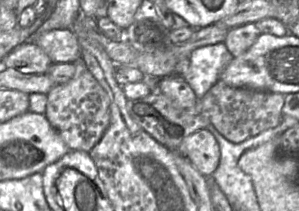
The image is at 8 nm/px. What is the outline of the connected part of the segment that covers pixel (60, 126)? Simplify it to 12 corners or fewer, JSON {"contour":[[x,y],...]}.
{"contour":[[82,58],[47,94],[45,116],[70,150],[89,153],[110,100]]}

